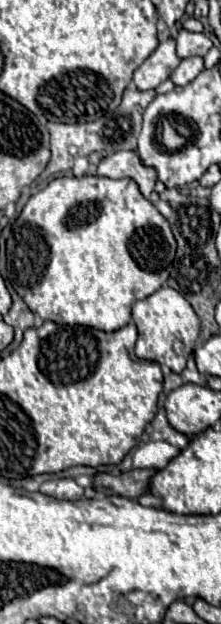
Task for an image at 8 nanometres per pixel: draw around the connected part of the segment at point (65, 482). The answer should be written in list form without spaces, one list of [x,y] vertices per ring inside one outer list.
[[[70,477],[56,479],[56,481],[46,481],[40,487],[40,491],[54,497],[54,499],[68,499],[68,501],[76,501],[76,499],[84,497],[84,489]]]

